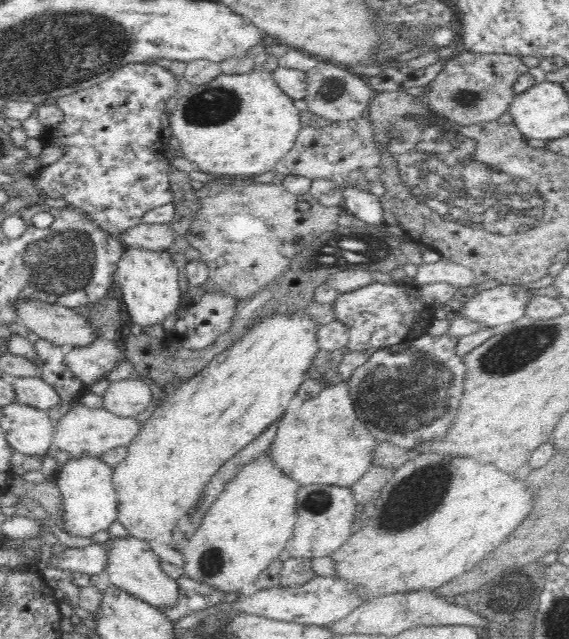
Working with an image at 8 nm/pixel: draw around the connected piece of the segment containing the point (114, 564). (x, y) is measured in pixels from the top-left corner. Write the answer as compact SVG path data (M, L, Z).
M133 536L127 538L111 538L109 560L104 572L109 575L113 585L155 607L170 607L179 598L179 585L177 581L161 569L161 560L151 549L149 541L143 541Z

